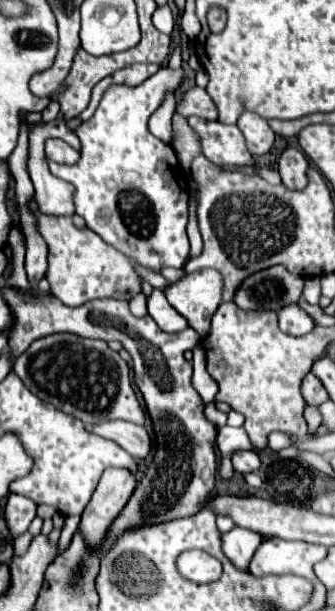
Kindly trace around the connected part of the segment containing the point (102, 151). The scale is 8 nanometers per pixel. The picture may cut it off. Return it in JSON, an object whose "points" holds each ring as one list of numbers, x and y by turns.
{"points":[[164,66,154,76,144,80,140,86,112,84,104,92,94,116,82,122,82,126,76,130,76,136,82,142,80,162,76,162,74,166,62,166,50,162,50,170,58,178,64,178,76,186,76,214,86,220,88,228,94,230,108,244,116,246,116,250,120,250,134,262,148,266,156,272,164,266,184,268,190,250,186,236,188,198,190,198,186,172,180,168,172,146,170,144,164,146,164,142,154,138,148,130,148,118,160,106,164,94,168,90,174,92,180,86,182,76,184,76,182,70,170,70]]}

